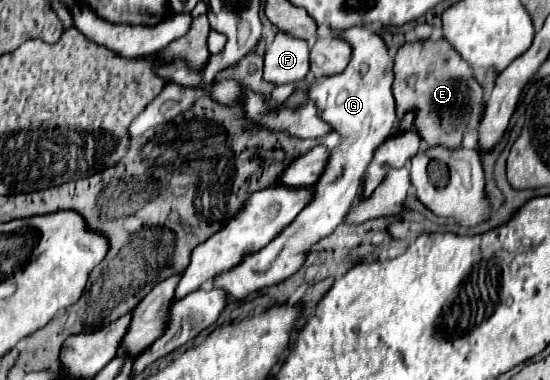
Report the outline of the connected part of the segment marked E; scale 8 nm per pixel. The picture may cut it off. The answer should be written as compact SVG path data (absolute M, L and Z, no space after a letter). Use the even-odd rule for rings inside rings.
M424 39L414 43L404 43L394 59L394 85L392 93L396 99L396 113L398 117L404 111L416 111L414 129L420 137L432 145L442 145L448 149L460 147L464 131L478 125L482 117L482 87L474 79L472 69L460 53L446 41L446 39Z

